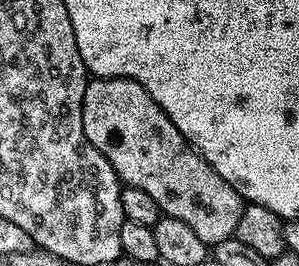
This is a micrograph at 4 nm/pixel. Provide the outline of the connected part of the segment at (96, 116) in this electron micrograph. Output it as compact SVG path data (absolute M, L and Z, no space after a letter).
M110 76L107 78L89 79L86 86L86 94L82 98L82 126L86 130L86 138L95 146L101 154L110 162L110 166L120 177L125 185L137 187L138 190L144 190L150 194L157 202L161 213L170 218L178 218L182 222L186 222L186 226L190 226L190 230L194 230L194 234L198 234L198 238L202 238L202 242L206 242L209 246L215 246L223 240L235 237L236 227L238 226L238 218L242 218L244 213L245 199L238 195L234 190L234 186L230 186L230 182L226 182L226 178L222 178L222 174L218 174L214 169L201 158L199 152L189 144L188 139L178 130L178 126L174 126L174 122L170 122L168 115L162 110L162 106L158 106L158 102L154 102L154 98L150 98L150 94L145 90L137 80L128 80L124 76Z

